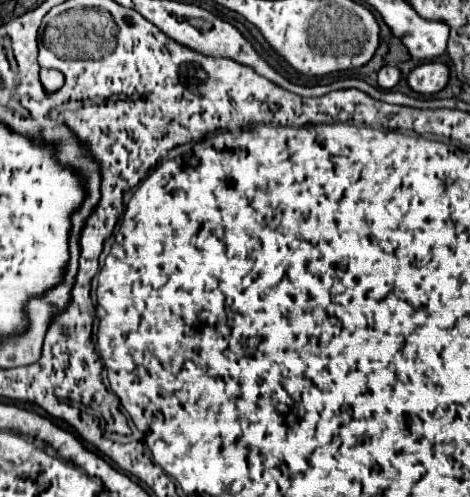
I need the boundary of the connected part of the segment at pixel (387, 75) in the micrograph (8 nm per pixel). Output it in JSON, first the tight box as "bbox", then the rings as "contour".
{"bbox":[378,66,400,90],"contour":[[[384,66],[380,72],[378,72],[378,86],[382,90],[392,90],[400,80],[400,70],[394,68],[394,66]]]}

